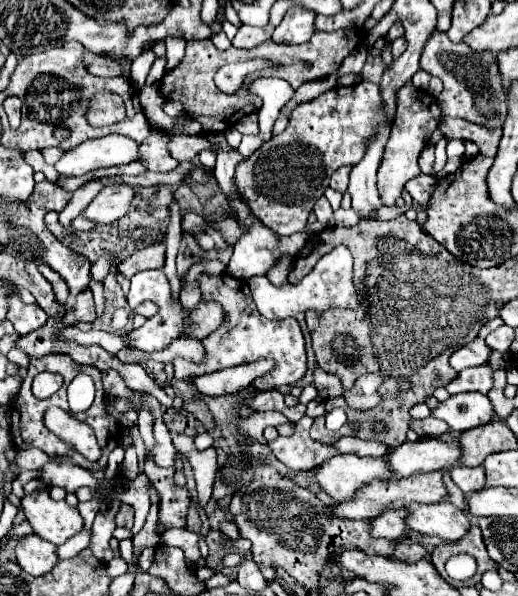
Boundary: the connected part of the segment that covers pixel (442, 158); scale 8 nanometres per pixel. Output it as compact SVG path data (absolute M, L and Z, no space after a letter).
M443 137L443 139L439 139L437 145L435 145L435 147L437 147L437 151L435 151L435 157L437 157L437 159L435 159L435 171L439 171L439 169L445 165L445 161L447 161L447 155L445 155L445 143L447 143L447 141L449 141L449 139Z

